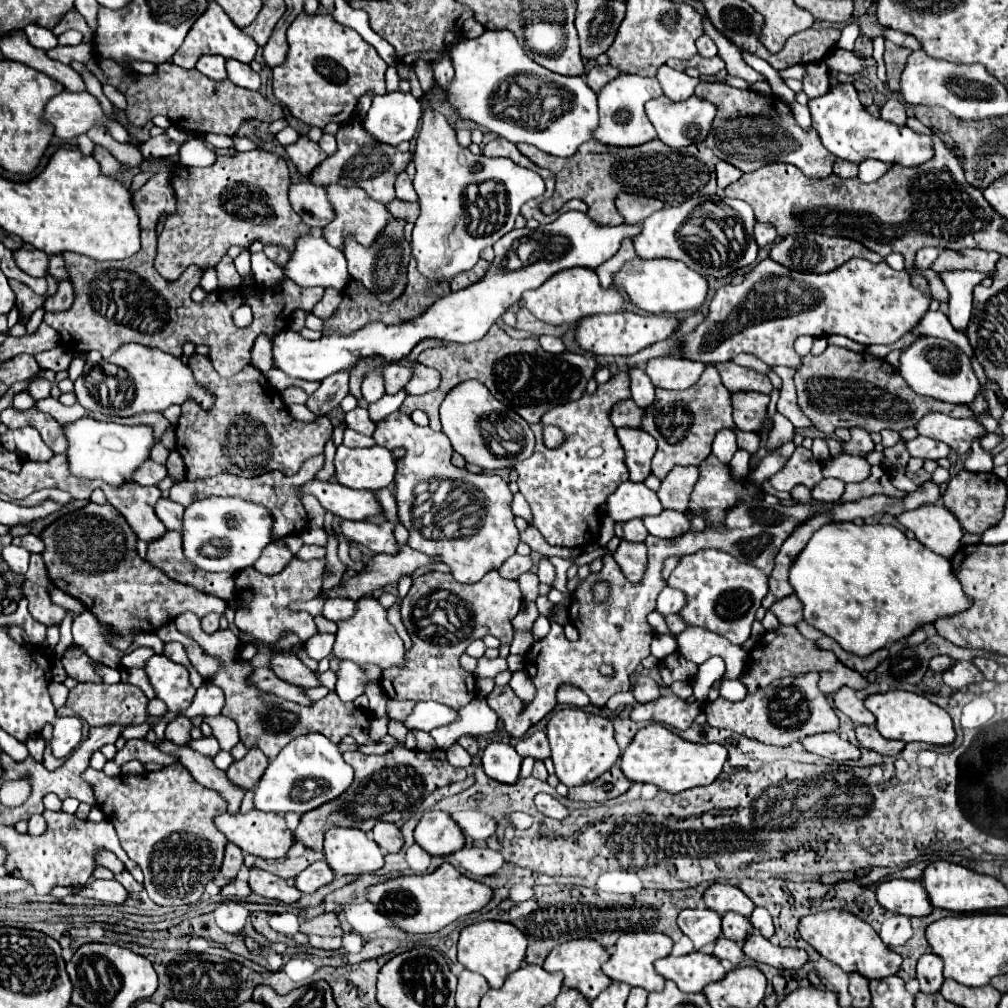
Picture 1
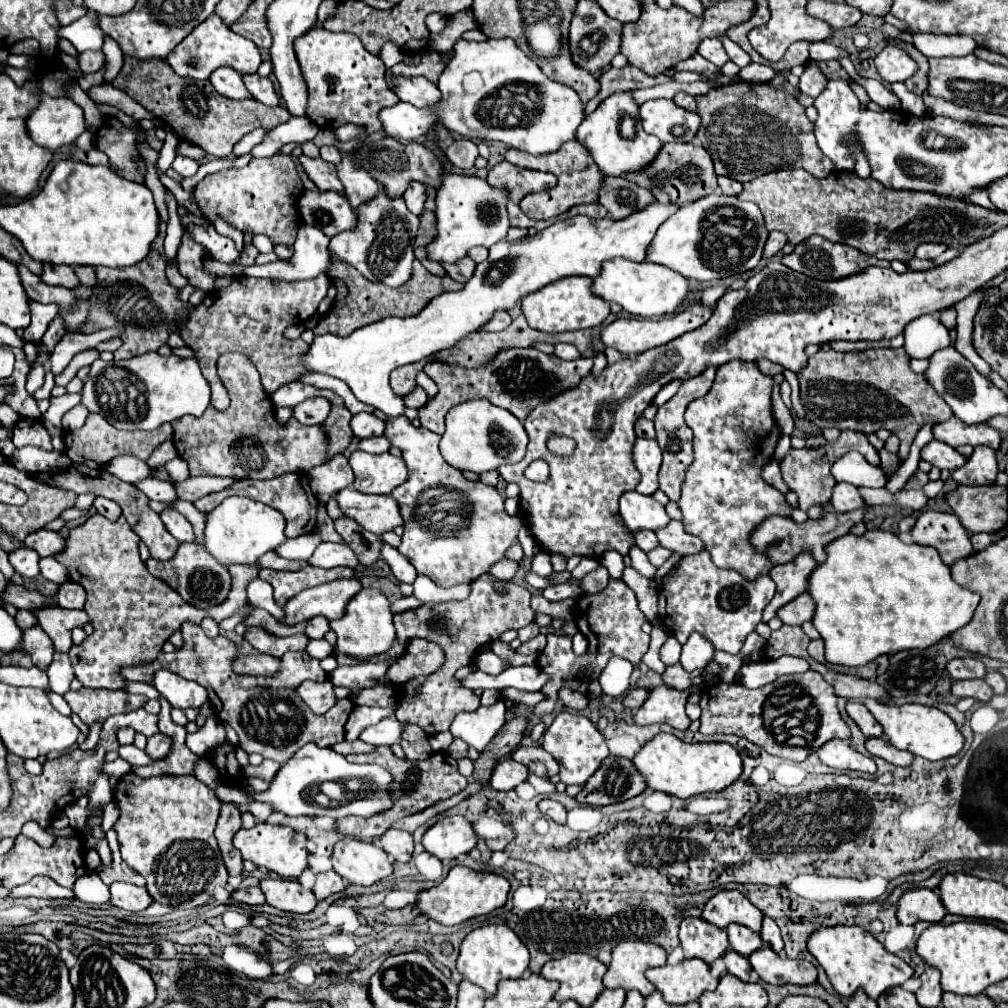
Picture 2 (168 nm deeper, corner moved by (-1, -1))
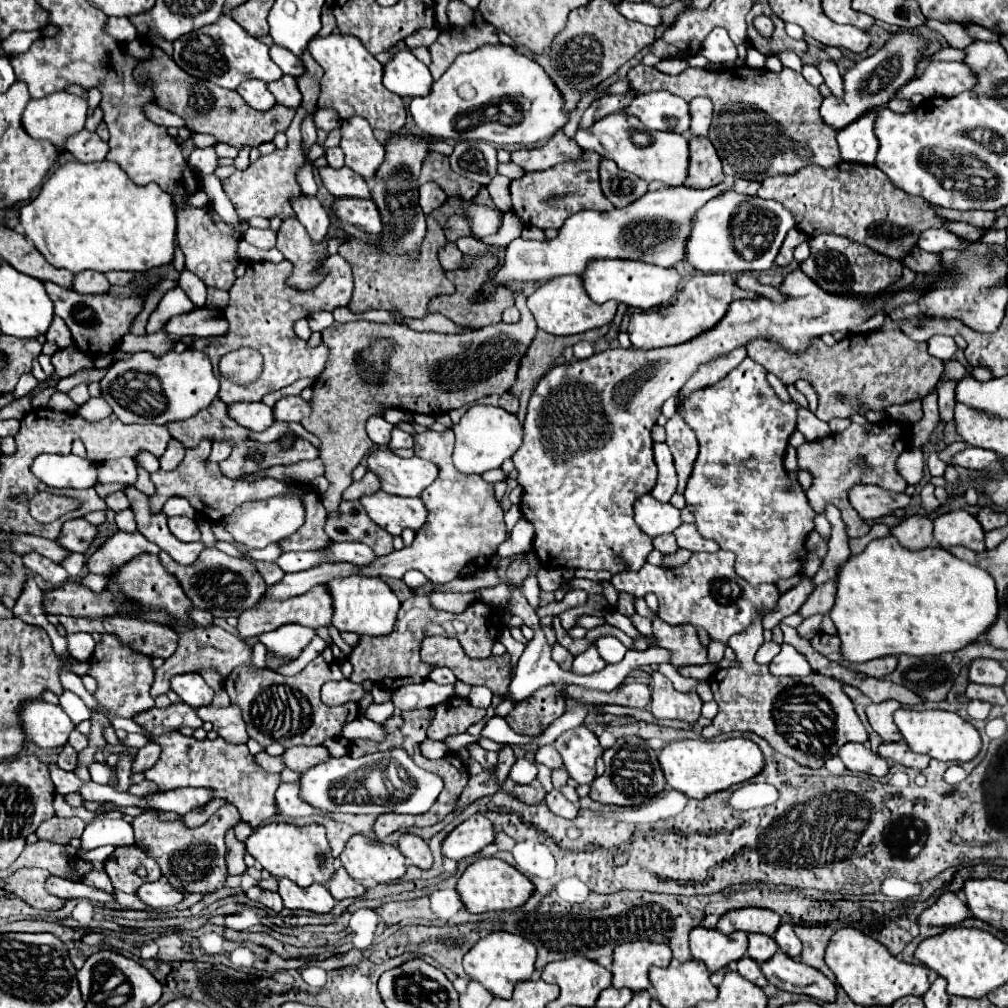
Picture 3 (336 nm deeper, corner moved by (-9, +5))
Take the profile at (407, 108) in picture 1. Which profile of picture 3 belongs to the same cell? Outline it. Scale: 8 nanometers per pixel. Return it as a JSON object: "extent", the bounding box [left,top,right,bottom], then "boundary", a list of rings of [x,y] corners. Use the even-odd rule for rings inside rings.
{"extent":[409,45,567,145],"boundary":[[[483,45],[471,53],[461,53],[453,65],[433,83],[427,97],[415,97],[409,105],[415,125],[429,137],[439,139],[463,139],[463,141],[491,141],[497,145],[533,145],[551,139],[567,123],[563,111],[563,95],[547,77],[545,69],[531,57],[519,53],[511,45]]]}

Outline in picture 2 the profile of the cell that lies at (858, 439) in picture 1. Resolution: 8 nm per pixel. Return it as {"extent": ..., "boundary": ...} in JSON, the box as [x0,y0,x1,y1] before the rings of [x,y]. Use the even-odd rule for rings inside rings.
{"extent":[779,431,879,511],"boundary":[[[841,431],[841,437],[835,441],[835,443],[829,443],[821,449],[791,449],[781,461],[779,461],[779,467],[781,467],[781,473],[783,473],[783,479],[787,481],[789,489],[795,491],[799,495],[799,509],[807,511],[809,507],[813,505],[821,505],[825,507],[829,501],[831,501],[831,491],[835,487],[835,479],[831,475],[831,465],[843,457],[847,451],[853,451],[853,449],[859,449],[859,453],[871,463],[871,465],[879,465],[879,453],[877,449],[867,441],[867,437],[863,433],[857,433],[857,431]]]}

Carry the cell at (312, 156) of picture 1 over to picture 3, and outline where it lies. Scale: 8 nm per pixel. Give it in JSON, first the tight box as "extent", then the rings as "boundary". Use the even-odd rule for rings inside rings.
{"extent":[319,165,371,199],"boundary":[[[325,165],[325,167],[319,169],[319,175],[323,179],[323,185],[327,187],[327,191],[333,197],[363,197],[363,199],[369,199],[369,195],[371,195],[363,177],[353,173],[349,167],[333,169],[333,167]]]}

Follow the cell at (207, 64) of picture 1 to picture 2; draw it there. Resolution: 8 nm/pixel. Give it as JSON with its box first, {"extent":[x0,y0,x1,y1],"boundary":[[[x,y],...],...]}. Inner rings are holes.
{"extent":[211,67,251,99],"boundary":[[[219,67],[211,75],[211,85],[219,95],[227,99],[251,99],[251,93],[247,93],[243,85],[243,77],[231,67]]]}

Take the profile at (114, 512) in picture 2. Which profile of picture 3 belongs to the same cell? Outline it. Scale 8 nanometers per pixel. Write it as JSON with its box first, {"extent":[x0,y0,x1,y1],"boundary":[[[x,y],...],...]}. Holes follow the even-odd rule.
{"extent":[115,509,135,533],"boundary":[[[123,509],[123,511],[117,511],[115,513],[115,523],[121,531],[127,531],[127,533],[133,533],[135,531],[135,519],[133,519],[133,513],[131,509]]]}

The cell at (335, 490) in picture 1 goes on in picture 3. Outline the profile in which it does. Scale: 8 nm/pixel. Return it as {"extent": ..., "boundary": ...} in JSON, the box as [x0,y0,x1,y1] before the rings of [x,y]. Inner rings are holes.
{"extent":[359,491,427,535],"boundary":[[[375,491],[371,495],[363,495],[359,501],[369,517],[391,535],[401,535],[405,527],[417,531],[427,517],[427,509],[419,497],[395,497]]]}

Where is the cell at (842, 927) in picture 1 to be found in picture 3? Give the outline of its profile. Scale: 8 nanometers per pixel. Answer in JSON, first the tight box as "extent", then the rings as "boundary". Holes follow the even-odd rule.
{"extent":[825,927,929,1007],"boundary":[[[843,927],[831,937],[825,951],[825,963],[835,973],[837,983],[845,989],[845,993],[861,1007],[891,1005],[905,995],[921,997],[929,989],[927,971],[923,965],[899,961],[883,943],[861,933],[861,929],[855,927]]]}

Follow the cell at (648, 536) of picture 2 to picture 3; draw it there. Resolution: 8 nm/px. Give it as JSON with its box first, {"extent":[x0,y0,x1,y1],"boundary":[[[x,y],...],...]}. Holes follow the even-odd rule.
{"extent":[653,533,677,553],"boundary":[[[671,533],[667,535],[659,535],[653,539],[653,547],[661,553],[673,553],[677,549],[677,543],[675,543],[675,537]]]}

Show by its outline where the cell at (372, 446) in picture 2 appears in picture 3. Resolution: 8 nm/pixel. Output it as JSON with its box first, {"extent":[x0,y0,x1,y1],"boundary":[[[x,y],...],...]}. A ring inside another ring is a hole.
{"extent":[387,429,413,449],"boundary":[[[393,429],[391,431],[391,441],[389,441],[389,445],[387,445],[389,449],[399,449],[399,447],[413,447],[413,439],[411,439],[411,435],[409,433],[405,433],[405,431],[401,431],[401,429]]]}

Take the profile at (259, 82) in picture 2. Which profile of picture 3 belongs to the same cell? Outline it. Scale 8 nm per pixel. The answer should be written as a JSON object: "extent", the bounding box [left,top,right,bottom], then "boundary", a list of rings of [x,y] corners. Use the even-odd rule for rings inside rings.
{"extent":[267,75,301,109],"boundary":[[[283,75],[281,79],[267,83],[267,89],[273,93],[273,97],[277,99],[279,105],[293,107],[293,109],[297,109],[301,105],[301,93],[297,89],[295,77],[291,77],[291,75]]]}

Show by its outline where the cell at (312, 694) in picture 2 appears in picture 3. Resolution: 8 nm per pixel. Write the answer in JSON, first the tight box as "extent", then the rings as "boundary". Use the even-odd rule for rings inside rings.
{"extent":[321,679,363,705],"boundary":[[[349,679],[341,681],[327,681],[321,687],[321,701],[325,705],[343,705],[349,701],[361,701],[363,699],[363,687],[359,683],[353,683]]]}

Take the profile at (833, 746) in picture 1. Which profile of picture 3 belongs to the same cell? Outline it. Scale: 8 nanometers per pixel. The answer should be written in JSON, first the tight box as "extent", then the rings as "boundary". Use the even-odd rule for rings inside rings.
{"extent":[837,743,889,777],"boundary":[[[845,743],[837,755],[849,771],[863,771],[875,777],[883,777],[889,771],[889,763],[863,743]]]}

